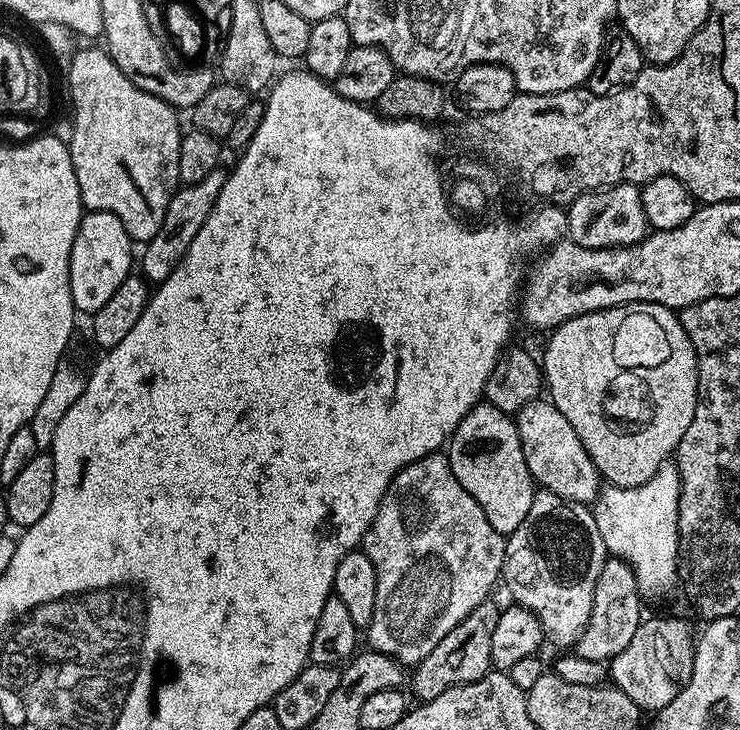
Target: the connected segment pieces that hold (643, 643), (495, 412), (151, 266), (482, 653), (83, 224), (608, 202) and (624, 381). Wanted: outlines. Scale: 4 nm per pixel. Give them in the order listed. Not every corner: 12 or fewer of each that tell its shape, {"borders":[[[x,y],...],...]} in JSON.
{"borders":[[[674,616],[641,619],[610,661],[615,687],[648,714],[692,676],[697,637]],[[475,404],[448,441],[454,478],[508,537],[538,485],[516,421]],[[226,176],[176,189],[138,268],[158,286],[186,258]],[[478,605],[420,664],[411,691],[433,700],[493,671],[501,609]],[[85,211],[70,250],[77,313],[133,275],[122,218]],[[614,184],[567,205],[567,239],[625,248],[649,235],[640,188]],[[623,304],[551,329],[552,404],[613,488],[690,430],[679,315]]]}

